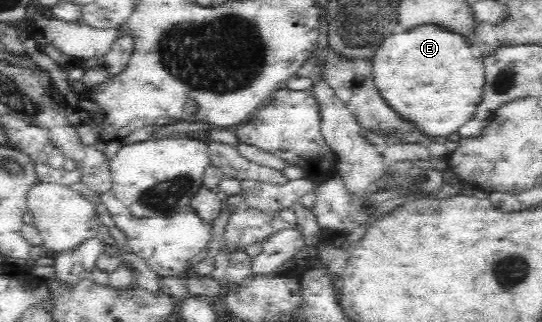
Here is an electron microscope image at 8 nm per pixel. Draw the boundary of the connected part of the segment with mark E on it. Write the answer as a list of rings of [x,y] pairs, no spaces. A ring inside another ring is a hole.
[[[416,26],[410,32],[388,35],[374,52],[374,84],[398,118],[414,124],[424,138],[449,138],[472,120],[484,90],[484,66],[474,58],[460,34],[438,26]]]

